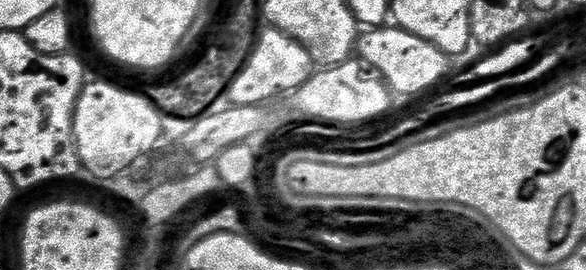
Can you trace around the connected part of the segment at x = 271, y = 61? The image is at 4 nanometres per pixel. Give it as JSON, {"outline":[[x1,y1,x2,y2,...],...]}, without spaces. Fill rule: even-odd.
{"outline":[[265,28,260,31,259,37,249,53,247,64,237,73,235,80,229,85,227,98,235,106,260,106,269,104,276,94,288,95,304,84,315,69,312,56,291,36,282,30]]}

